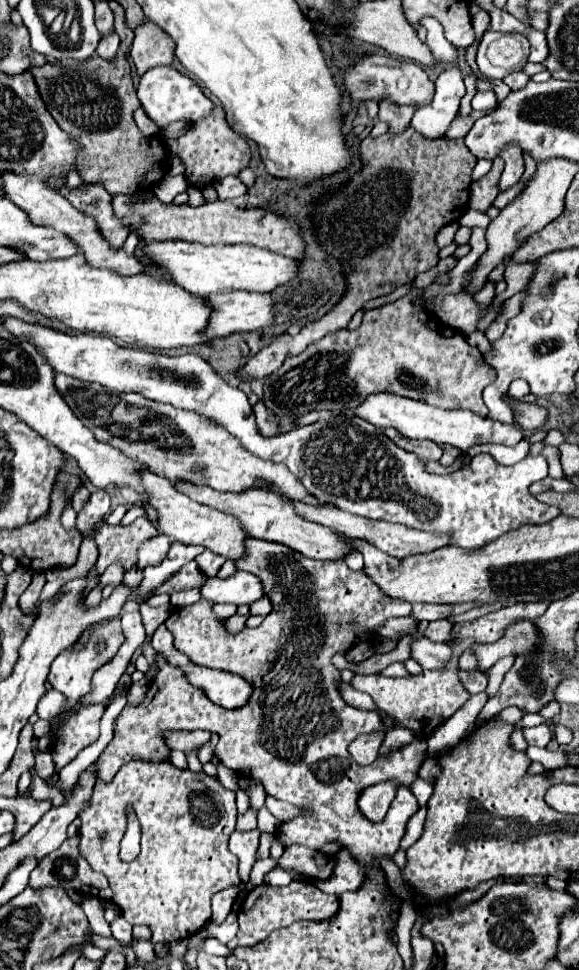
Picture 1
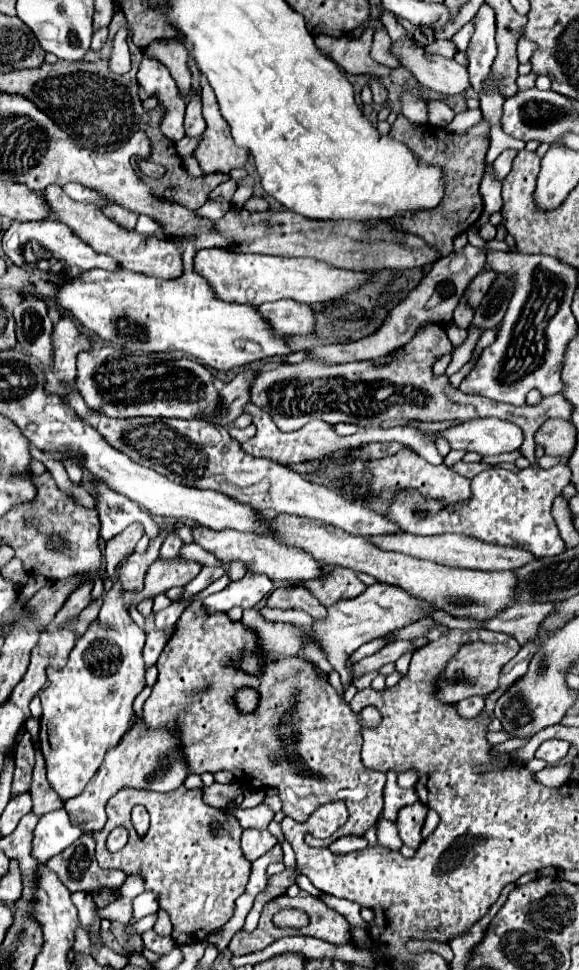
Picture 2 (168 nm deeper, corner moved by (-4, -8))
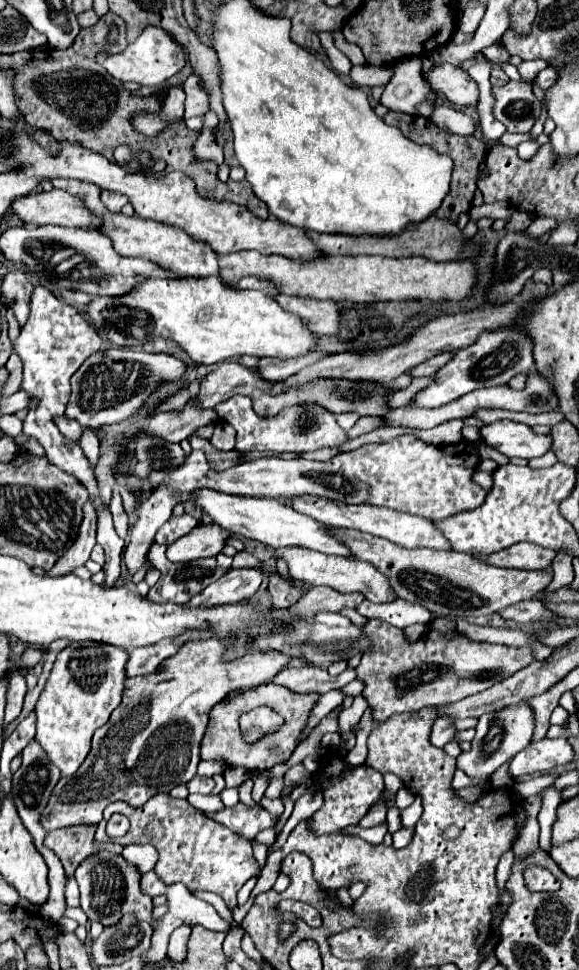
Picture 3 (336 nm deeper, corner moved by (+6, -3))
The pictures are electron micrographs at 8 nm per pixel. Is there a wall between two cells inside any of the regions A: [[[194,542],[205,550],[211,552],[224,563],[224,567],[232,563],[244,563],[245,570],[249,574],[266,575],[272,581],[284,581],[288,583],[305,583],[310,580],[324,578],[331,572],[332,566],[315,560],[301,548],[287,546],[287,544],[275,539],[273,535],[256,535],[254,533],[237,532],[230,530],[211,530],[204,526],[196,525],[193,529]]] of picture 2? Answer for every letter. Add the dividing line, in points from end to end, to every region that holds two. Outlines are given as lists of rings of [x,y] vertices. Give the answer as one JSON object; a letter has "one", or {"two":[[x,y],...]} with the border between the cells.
{"A":"one"}

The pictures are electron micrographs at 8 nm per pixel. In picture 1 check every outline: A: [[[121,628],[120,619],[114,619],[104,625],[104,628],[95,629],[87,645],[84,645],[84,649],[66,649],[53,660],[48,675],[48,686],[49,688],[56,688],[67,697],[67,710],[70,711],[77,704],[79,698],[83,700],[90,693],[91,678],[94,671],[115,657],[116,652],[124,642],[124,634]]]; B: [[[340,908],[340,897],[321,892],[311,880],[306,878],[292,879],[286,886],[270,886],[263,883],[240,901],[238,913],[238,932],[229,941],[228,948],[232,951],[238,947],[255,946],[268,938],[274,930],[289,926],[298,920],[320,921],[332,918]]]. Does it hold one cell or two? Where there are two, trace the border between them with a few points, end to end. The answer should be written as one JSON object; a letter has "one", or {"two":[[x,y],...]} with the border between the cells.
{"A":"one","B":"one"}

